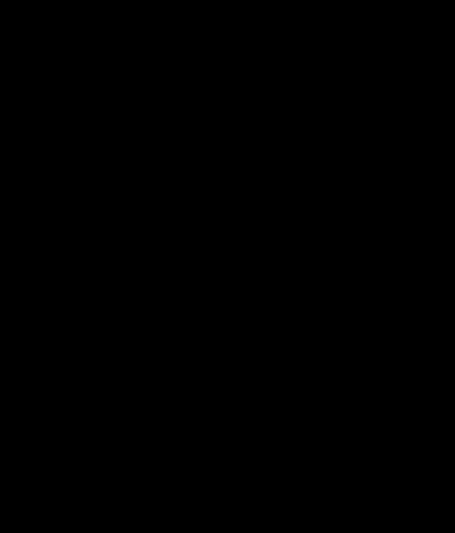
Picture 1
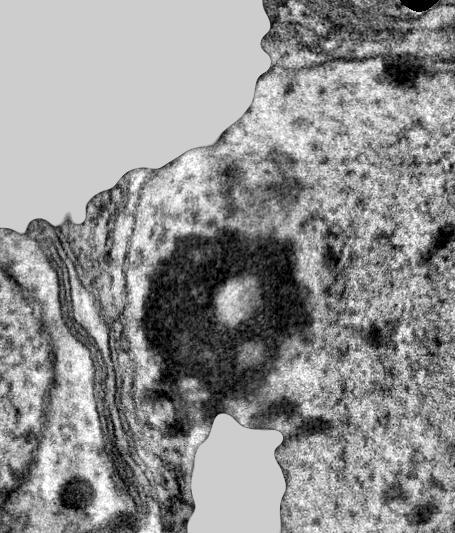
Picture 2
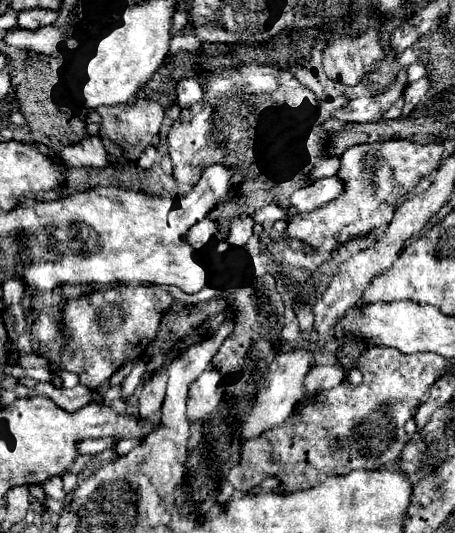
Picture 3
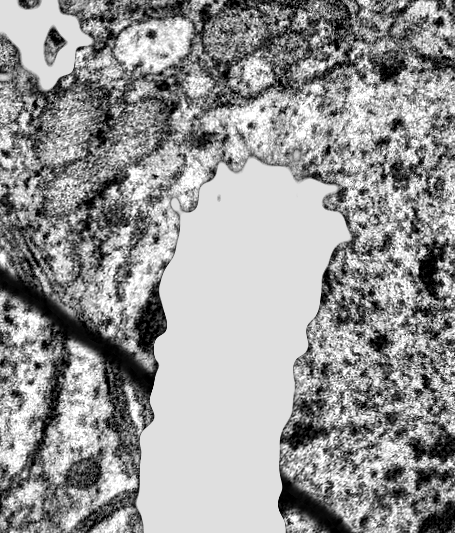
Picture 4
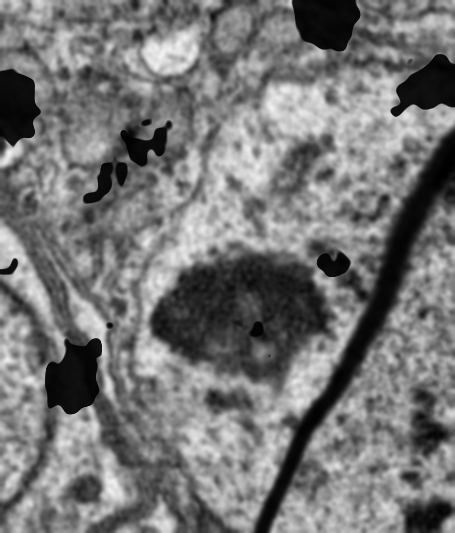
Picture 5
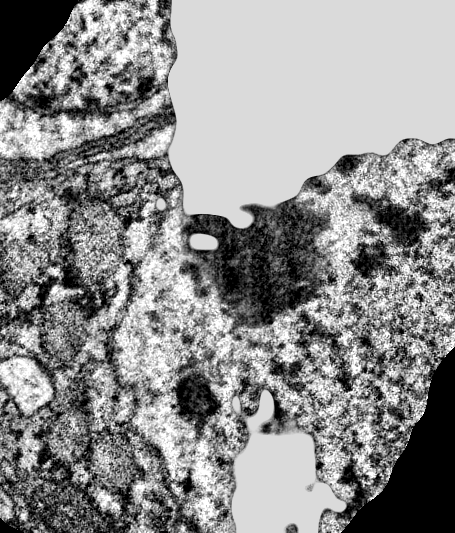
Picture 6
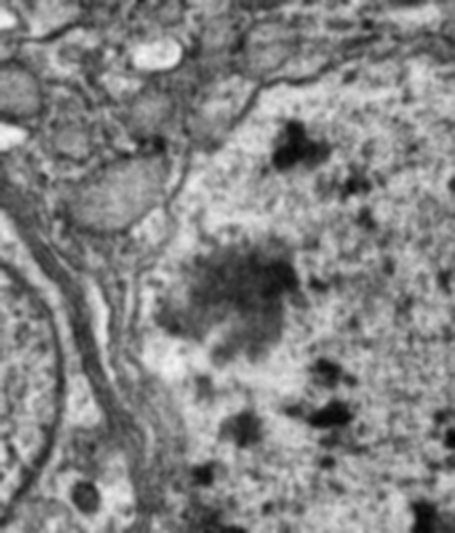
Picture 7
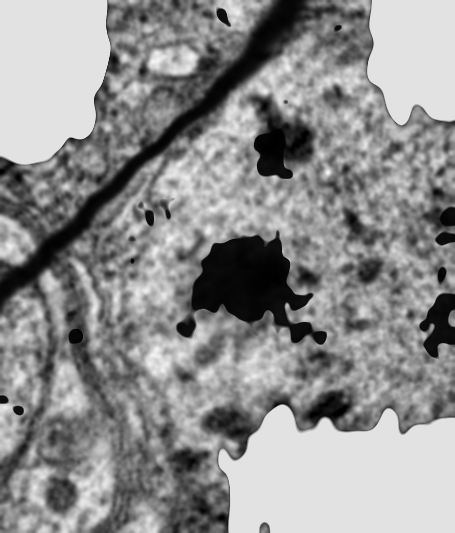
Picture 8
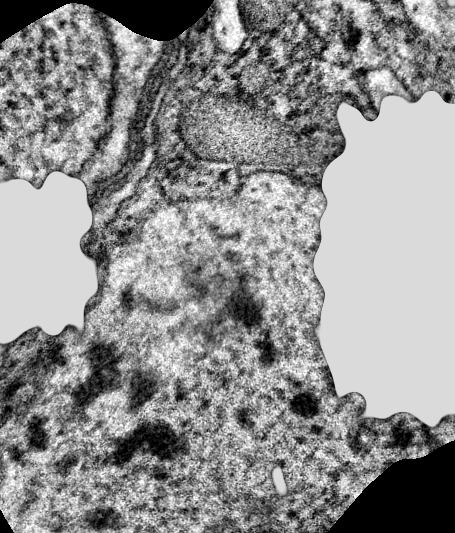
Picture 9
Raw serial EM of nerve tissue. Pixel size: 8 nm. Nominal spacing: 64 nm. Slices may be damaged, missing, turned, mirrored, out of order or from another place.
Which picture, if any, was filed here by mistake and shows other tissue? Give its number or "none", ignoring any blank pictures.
3

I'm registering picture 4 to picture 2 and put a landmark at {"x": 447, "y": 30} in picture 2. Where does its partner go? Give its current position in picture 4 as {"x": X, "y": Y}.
{"x": 427, "y": 23}

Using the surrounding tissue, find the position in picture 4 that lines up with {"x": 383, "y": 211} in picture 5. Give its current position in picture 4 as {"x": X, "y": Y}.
{"x": 341, "y": 203}

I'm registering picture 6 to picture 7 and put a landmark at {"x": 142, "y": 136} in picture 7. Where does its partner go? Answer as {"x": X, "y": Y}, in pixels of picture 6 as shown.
{"x": 71, "y": 309}

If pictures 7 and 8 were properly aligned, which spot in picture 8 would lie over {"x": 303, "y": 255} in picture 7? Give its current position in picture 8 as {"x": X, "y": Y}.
{"x": 294, "y": 250}

